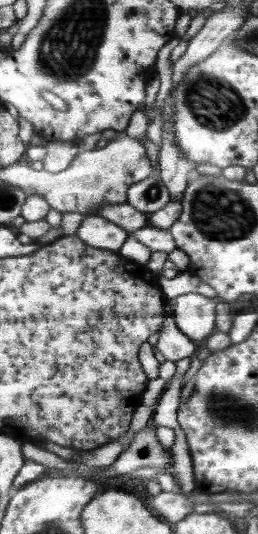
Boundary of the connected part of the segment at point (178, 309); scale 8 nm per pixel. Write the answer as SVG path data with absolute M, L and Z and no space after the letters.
M189 293L172 299L172 314L179 330L194 341L202 341L215 330L215 298Z

